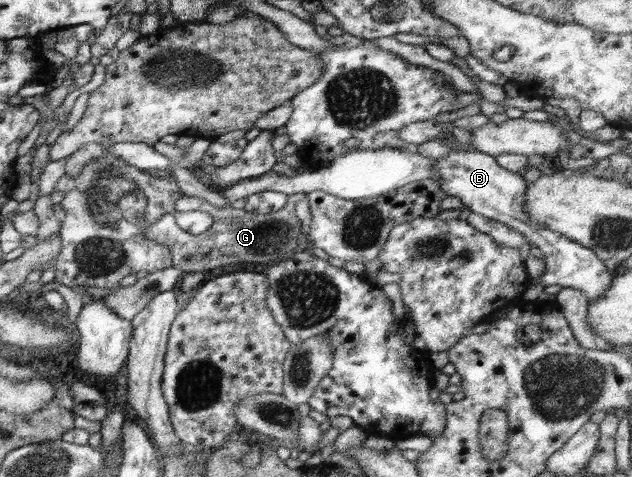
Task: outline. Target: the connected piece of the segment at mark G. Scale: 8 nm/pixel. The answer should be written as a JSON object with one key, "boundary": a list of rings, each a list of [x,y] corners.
{"boundary":[[[302,193],[290,195],[281,209],[258,214],[229,205],[219,209],[203,198],[181,194],[175,201],[176,211],[205,211],[212,215],[213,224],[207,233],[194,235],[181,229],[175,223],[175,216],[173,216],[175,212],[167,212],[156,222],[144,227],[144,236],[159,245],[168,247],[172,253],[172,265],[181,271],[204,272],[221,265],[245,263],[245,261],[256,264],[260,269],[278,261],[285,261],[297,251],[299,245],[297,239],[302,235],[302,231],[301,221],[295,214],[295,205],[304,197],[306,194]]]}

